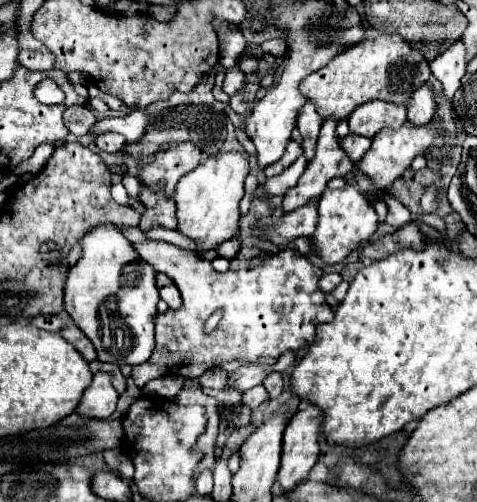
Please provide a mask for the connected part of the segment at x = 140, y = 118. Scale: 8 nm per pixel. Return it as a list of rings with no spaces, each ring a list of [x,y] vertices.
[[[136,111],[136,113],[128,113],[126,117],[108,117],[108,119],[100,119],[96,121],[96,125],[90,127],[90,135],[102,135],[102,133],[120,133],[126,143],[136,143],[146,125],[150,123],[150,115],[148,113],[142,113],[142,111]]]

